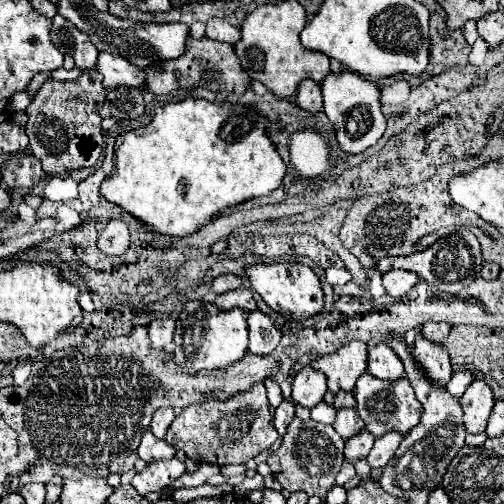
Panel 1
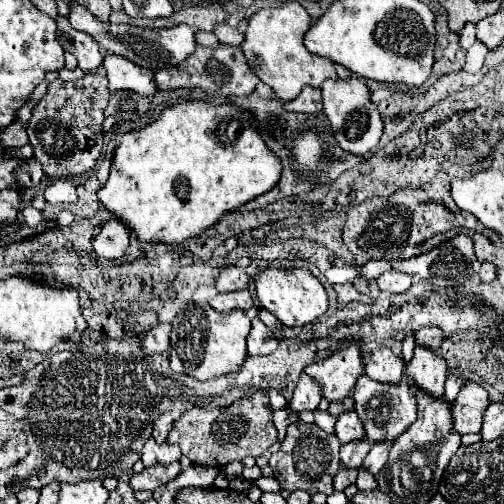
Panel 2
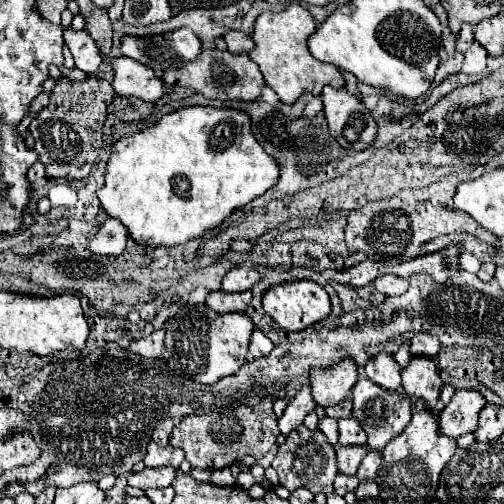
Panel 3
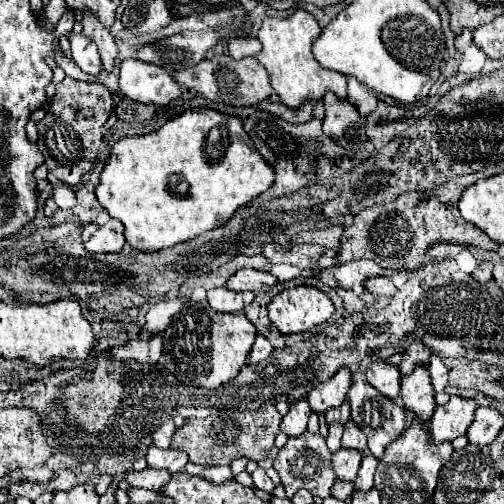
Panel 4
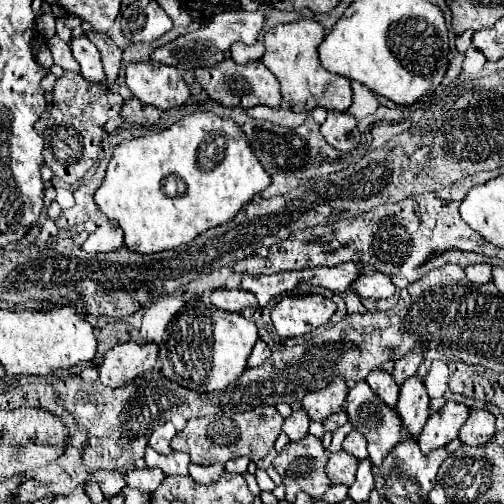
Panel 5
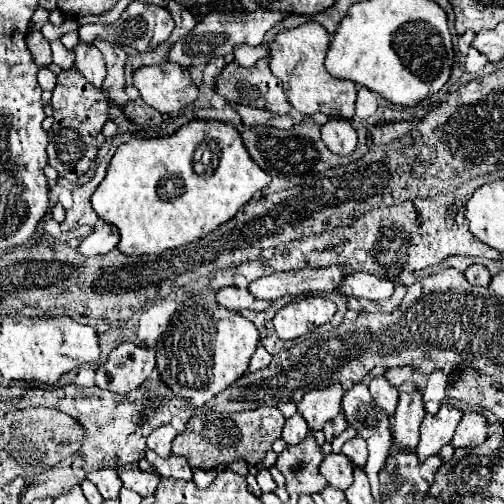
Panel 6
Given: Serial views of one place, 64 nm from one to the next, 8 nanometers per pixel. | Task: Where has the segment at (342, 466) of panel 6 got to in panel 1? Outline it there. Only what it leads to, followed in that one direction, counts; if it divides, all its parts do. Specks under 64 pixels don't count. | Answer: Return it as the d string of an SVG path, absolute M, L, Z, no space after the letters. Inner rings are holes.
M358 432L356 436L352 436L352 440L346 442L344 446L344 456L346 460L350 462L356 462L358 458L364 458L368 456L368 452L372 450L372 444L374 444L374 438L370 432Z

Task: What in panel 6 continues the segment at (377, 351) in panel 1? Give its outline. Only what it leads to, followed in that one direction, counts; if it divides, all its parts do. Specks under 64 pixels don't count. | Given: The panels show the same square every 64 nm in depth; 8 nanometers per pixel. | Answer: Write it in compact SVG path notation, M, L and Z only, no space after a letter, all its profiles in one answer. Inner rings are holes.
M376 376L376 378L370 378L370 394L372 398L376 400L376 404L388 412L388 416L394 414L394 408L398 404L398 388L392 386L384 376Z

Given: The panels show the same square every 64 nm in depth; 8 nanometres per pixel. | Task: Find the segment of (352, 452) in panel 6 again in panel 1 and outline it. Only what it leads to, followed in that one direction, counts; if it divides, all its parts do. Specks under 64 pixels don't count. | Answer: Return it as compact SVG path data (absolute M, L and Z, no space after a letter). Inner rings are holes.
M340 408L336 414L336 422L334 422L334 430L348 440L350 436L358 434L364 428L364 422L360 420L356 408Z

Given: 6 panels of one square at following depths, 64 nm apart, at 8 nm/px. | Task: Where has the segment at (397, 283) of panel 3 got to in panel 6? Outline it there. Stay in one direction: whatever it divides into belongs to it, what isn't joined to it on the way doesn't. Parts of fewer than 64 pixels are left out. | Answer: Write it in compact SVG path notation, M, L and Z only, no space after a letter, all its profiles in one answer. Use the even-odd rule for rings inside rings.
M348 272L340 292L354 298L368 298L368 300L386 300L394 292L394 284L390 280L376 278L366 272Z

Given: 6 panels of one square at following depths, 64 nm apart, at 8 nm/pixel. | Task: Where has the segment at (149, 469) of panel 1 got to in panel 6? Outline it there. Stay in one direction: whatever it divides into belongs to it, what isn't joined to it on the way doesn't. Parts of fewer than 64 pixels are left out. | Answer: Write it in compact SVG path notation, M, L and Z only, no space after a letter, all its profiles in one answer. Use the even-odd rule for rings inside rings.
M124 470L120 472L122 484L142 496L154 494L158 482L160 482L160 474L158 472L144 472L144 470Z

